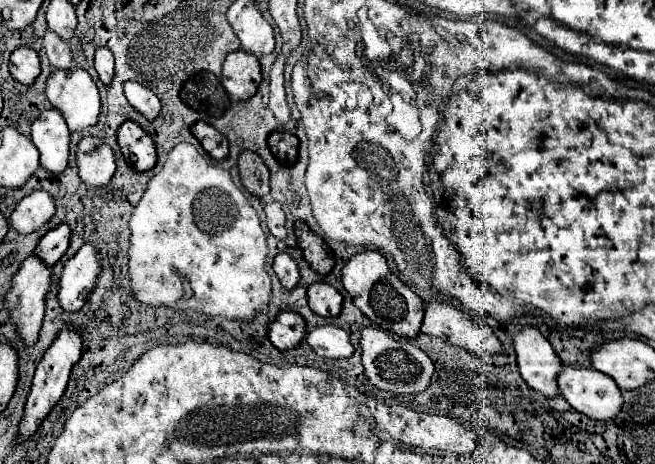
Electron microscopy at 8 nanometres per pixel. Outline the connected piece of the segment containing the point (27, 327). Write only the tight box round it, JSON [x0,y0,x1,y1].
[6,255,52,345]

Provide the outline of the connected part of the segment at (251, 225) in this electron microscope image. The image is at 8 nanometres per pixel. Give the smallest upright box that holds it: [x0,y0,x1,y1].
[128,143,270,321]

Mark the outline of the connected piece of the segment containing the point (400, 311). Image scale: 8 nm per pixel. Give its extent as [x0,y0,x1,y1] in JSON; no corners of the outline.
[342,249,424,337]

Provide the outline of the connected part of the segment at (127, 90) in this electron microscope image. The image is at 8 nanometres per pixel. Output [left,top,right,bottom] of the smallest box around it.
[124,81,160,119]

